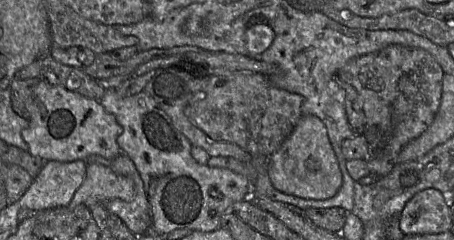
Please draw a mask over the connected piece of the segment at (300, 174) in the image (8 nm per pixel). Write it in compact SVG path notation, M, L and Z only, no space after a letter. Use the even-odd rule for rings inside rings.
M302 115L292 133L269 157L268 173L277 190L305 199L329 199L339 191L343 182L326 125L314 115Z

